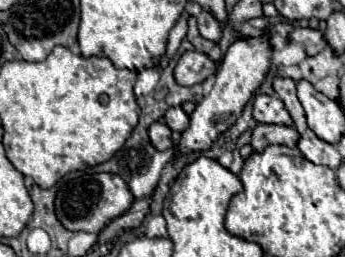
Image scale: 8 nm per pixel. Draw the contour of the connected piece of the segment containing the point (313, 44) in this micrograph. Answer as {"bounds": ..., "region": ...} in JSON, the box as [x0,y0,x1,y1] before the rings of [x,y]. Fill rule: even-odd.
{"bounds":[288,26,326,56],"region":[[[296,26],[296,28],[288,34],[288,42],[292,42],[292,44],[302,44],[308,56],[316,56],[316,54],[326,46],[322,32],[312,30],[312,28],[300,28],[300,26]]]}

